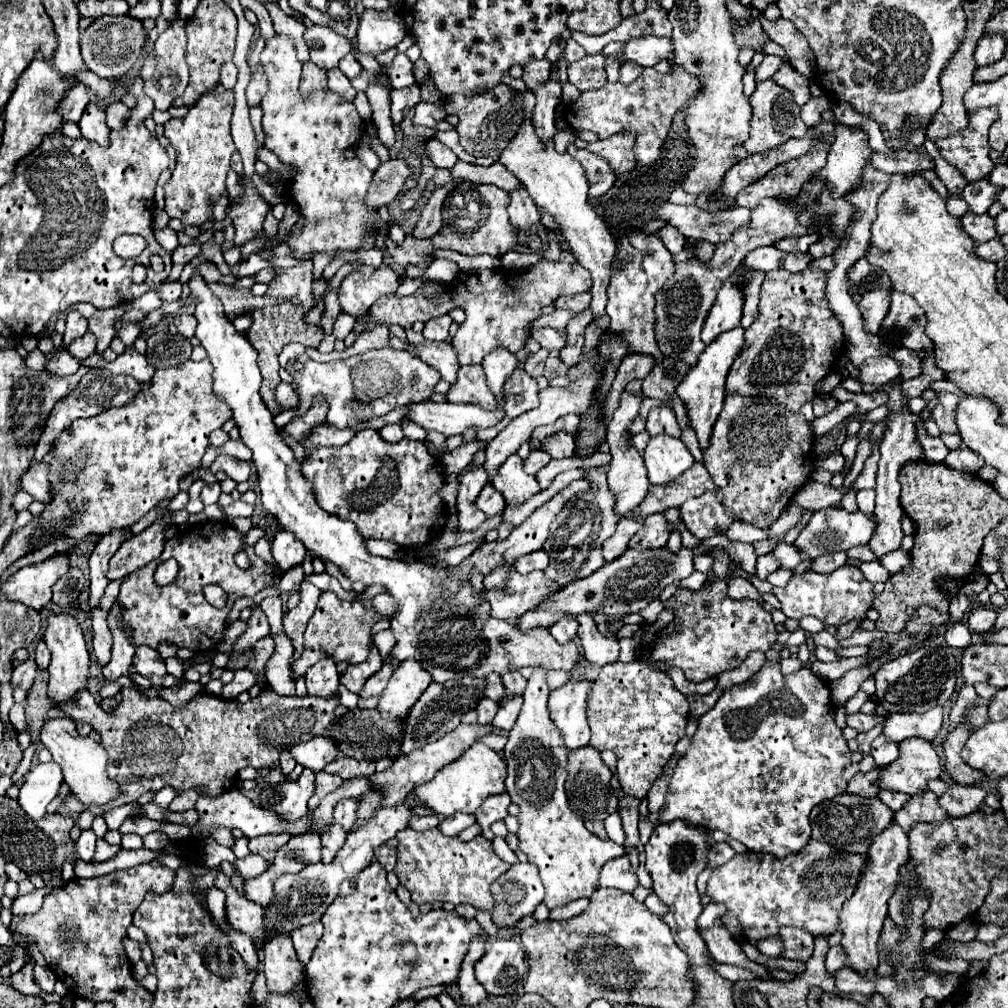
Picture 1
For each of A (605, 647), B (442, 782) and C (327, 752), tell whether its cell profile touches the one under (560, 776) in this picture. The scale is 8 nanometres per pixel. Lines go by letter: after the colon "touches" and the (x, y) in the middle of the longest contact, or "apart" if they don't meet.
A: apart
B: touches (505, 774)
C: apart

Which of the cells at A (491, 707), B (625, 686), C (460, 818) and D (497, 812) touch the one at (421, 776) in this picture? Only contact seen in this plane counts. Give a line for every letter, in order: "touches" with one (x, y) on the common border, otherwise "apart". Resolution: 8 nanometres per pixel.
A: touches (484, 723)
B: apart
C: apart
D: apart

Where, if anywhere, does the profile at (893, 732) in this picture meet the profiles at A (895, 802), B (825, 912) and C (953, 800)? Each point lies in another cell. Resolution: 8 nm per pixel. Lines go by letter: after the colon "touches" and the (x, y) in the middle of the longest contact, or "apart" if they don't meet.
A: apart
B: apart
C: apart

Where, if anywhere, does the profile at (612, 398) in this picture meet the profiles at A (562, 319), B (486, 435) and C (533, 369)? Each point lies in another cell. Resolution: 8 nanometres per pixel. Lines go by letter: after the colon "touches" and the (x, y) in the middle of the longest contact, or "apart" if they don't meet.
A: apart
B: apart
C: apart

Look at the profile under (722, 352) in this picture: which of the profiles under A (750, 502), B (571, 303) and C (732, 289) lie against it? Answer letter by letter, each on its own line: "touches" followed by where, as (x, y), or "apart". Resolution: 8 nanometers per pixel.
A: touches (714, 423)
B: apart
C: touches (721, 333)

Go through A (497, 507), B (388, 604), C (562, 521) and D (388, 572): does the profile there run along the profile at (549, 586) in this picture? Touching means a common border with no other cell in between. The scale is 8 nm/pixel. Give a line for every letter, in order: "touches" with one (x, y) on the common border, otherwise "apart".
A: apart
B: apart
C: touches (552, 579)
D: touches (493, 615)

